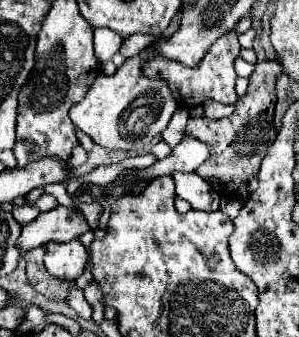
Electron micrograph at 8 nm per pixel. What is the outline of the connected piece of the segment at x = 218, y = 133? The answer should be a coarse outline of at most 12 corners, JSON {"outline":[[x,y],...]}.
{"outline":[[277,59],[255,63],[249,89],[225,119],[191,117],[187,133],[211,145],[197,169],[227,195],[275,139]]}

